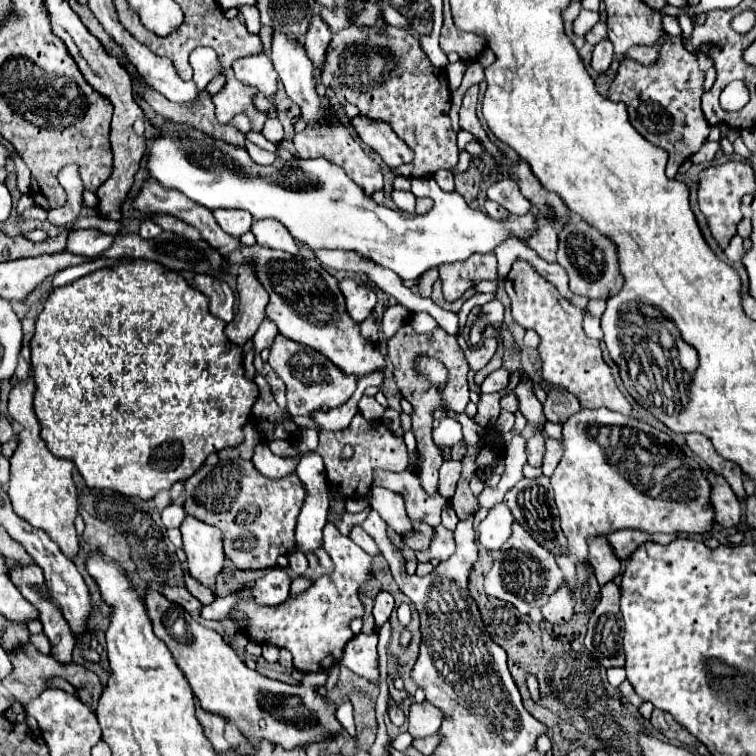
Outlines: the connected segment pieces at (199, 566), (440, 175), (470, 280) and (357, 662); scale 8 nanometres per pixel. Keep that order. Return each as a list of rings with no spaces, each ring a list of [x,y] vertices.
[[[186,515],[180,525],[184,553],[188,557],[188,571],[214,591],[214,577],[224,569],[222,535],[216,527]]]
[[[438,171],[434,175],[434,179],[440,185],[440,189],[446,189],[446,191],[452,191],[454,189],[454,177],[452,177],[450,171]]]
[[[470,255],[466,261],[454,261],[438,267],[442,291],[446,301],[456,301],[466,289],[478,285],[480,281],[496,281],[498,279],[498,267],[496,267],[496,255]]]
[[[379,633],[359,634],[346,645],[342,655],[343,665],[370,683],[378,681],[378,644]]]

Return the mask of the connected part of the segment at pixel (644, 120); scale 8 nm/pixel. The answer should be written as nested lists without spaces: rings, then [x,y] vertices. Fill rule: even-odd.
[[[668,37],[662,45],[662,59],[656,65],[644,67],[632,59],[620,63],[618,75],[608,91],[608,99],[626,103],[632,127],[652,145],[662,147],[670,153],[666,171],[668,177],[674,179],[678,167],[702,147],[712,129],[712,125],[706,123],[702,115],[702,93],[704,71],[700,71],[696,55],[684,49],[680,37]]]

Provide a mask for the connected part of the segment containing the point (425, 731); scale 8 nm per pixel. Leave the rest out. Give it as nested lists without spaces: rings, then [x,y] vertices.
[[[412,703],[410,705],[410,735],[414,739],[424,739],[434,735],[440,729],[442,723],[442,713],[430,705],[430,703]]]

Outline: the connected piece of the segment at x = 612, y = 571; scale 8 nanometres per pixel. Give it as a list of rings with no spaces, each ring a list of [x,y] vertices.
[[[598,535],[598,539],[590,539],[590,555],[588,565],[594,571],[594,577],[600,585],[612,581],[620,573],[620,559],[610,551],[606,543],[606,535]]]

